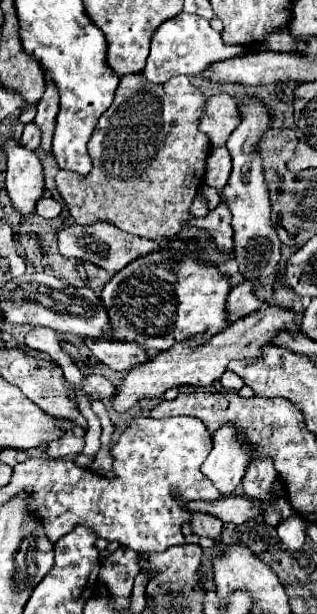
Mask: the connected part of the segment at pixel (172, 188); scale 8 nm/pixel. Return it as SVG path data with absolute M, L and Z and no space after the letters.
M141 72L125 74L115 92L113 106L99 118L95 132L89 140L89 154L93 160L93 170L81 180L81 176L59 170L55 176L57 192L65 200L75 222L91 224L99 220L109 220L129 234L141 238L171 238L181 232L187 220L191 220L191 202L197 188L203 184L205 160L211 150L209 138L199 132L197 120L203 108L203 92L197 90L187 76L171 78L169 82L155 84L149 82Z

